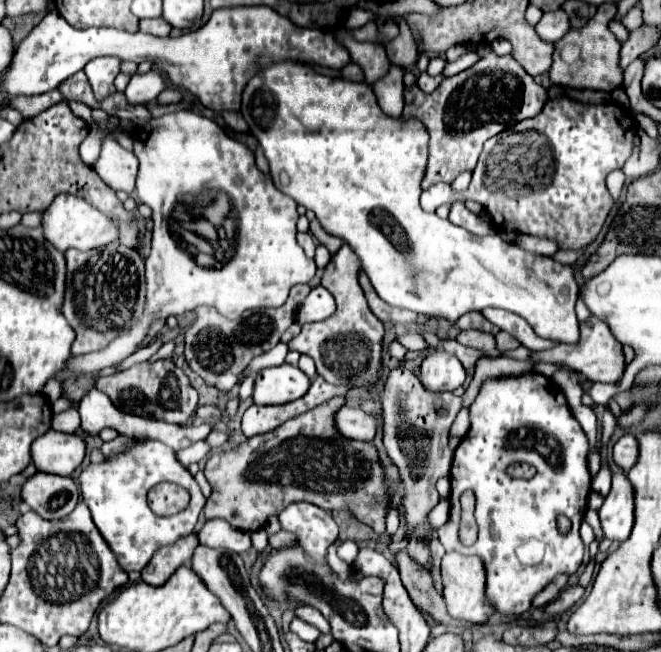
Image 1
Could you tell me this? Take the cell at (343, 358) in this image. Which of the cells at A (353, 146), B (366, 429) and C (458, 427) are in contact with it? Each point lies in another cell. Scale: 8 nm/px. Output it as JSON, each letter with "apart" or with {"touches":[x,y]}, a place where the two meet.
{"A":{"touches":[354,254]},"B":"apart","C":"apart"}

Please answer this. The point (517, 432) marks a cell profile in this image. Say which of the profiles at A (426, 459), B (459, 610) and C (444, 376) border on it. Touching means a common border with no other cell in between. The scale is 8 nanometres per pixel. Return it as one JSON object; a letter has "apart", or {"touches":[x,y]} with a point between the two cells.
{"A":{"touches":[451,464]},"B":{"touches":[485,587]},"C":"apart"}

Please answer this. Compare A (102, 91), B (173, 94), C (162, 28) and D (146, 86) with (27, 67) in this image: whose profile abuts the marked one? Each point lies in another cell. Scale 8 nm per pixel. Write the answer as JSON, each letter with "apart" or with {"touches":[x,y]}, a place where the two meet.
{"A":{"touches":[101,56]},"B":{"touches":[176,87]},"C":{"touches":[154,35]},"D":{"touches":[163,74]}}

